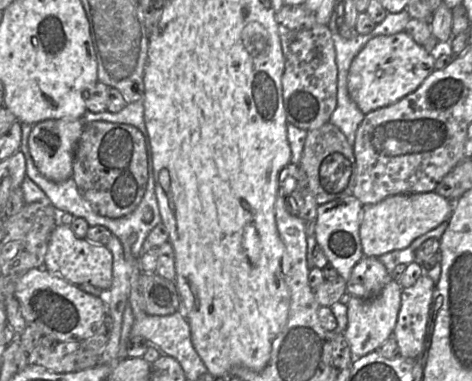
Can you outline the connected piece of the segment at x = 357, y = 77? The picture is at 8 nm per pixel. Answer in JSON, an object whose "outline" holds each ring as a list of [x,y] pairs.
{"outline":[[[405,31],[371,39],[353,59],[348,73],[348,92],[365,115],[389,106],[414,92],[435,70],[436,58]]]}

